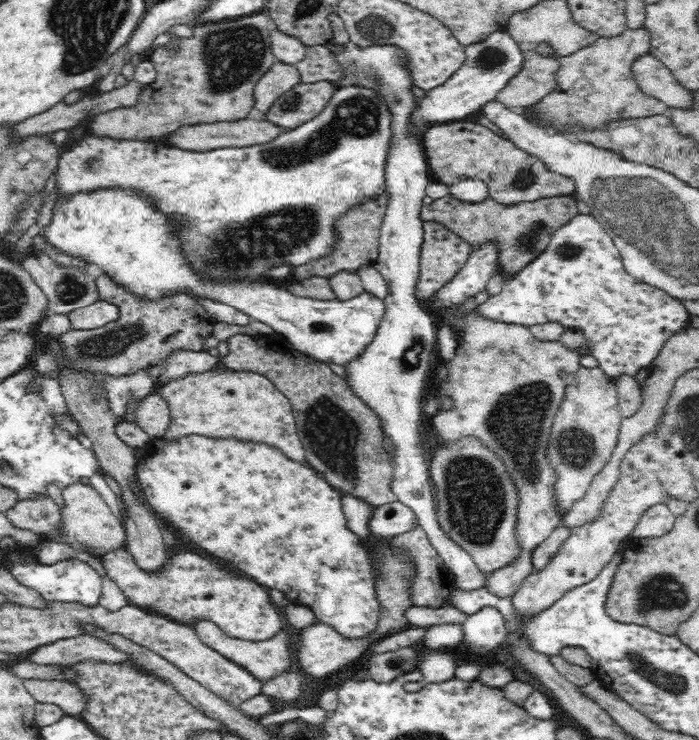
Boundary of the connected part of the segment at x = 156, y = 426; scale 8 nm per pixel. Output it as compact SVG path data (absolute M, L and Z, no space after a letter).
M149 395L133 410L133 422L151 438L165 437L168 413L157 396Z

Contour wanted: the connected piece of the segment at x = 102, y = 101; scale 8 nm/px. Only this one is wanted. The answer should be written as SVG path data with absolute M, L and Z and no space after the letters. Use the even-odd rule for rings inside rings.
M132 80L126 84L126 86L119 89L82 96L82 98L76 100L74 104L68 104L68 102L64 102L62 99L60 102L52 105L48 110L41 111L19 122L16 131L18 131L18 133L26 133L27 135L28 133L43 133L44 131L72 130L78 128L78 126L86 127L96 116L102 116L102 114L108 114L108 112L112 112L112 110L118 110L118 108L127 107L135 103L140 86L140 83Z

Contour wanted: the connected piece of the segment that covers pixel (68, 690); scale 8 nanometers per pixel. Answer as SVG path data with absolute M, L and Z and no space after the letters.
M26 679L24 684L37 702L58 705L68 715L82 714L90 708L92 695L78 683Z

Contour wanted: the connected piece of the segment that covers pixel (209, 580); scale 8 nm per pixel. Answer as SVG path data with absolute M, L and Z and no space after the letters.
M116 549L101 556L107 575L129 598L130 603L141 608L154 607L159 614L165 614L179 623L192 624L198 617L216 623L230 638L266 642L276 638L284 630L284 618L269 601L268 590L240 578L237 573L208 562L190 551L168 555L168 563L160 576L147 576L133 565L128 551Z

